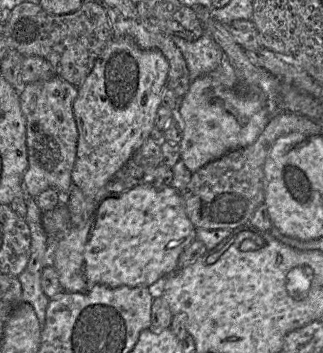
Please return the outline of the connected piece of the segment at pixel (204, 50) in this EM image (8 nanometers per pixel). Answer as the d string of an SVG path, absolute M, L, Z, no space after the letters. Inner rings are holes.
M205 32L195 41L188 41L178 36L170 37L186 61L190 84L200 76L214 71L226 58L221 47Z

